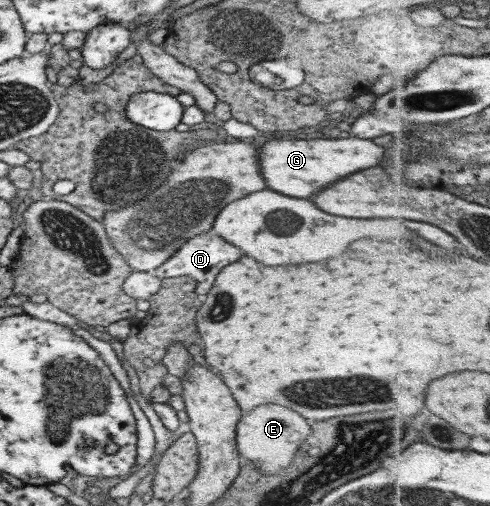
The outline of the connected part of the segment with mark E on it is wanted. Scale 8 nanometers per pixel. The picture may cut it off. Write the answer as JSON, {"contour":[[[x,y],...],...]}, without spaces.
{"contour":[[[258,406],[241,415],[236,429],[237,449],[241,459],[251,460],[265,475],[272,475],[291,466],[292,458],[302,442],[312,439],[312,424],[284,406]]]}

